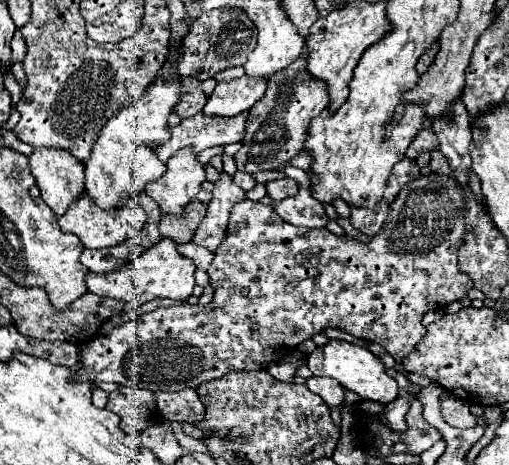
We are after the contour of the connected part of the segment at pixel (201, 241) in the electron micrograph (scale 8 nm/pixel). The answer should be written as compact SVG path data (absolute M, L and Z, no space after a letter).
M222 171L220 179L214 183L212 201L208 203L206 215L200 221L192 241L196 245L216 249L222 243L222 237L226 233L230 209L234 207L234 203L244 201L244 199L246 199L246 191L240 189L238 185L234 185L232 177L226 171Z

